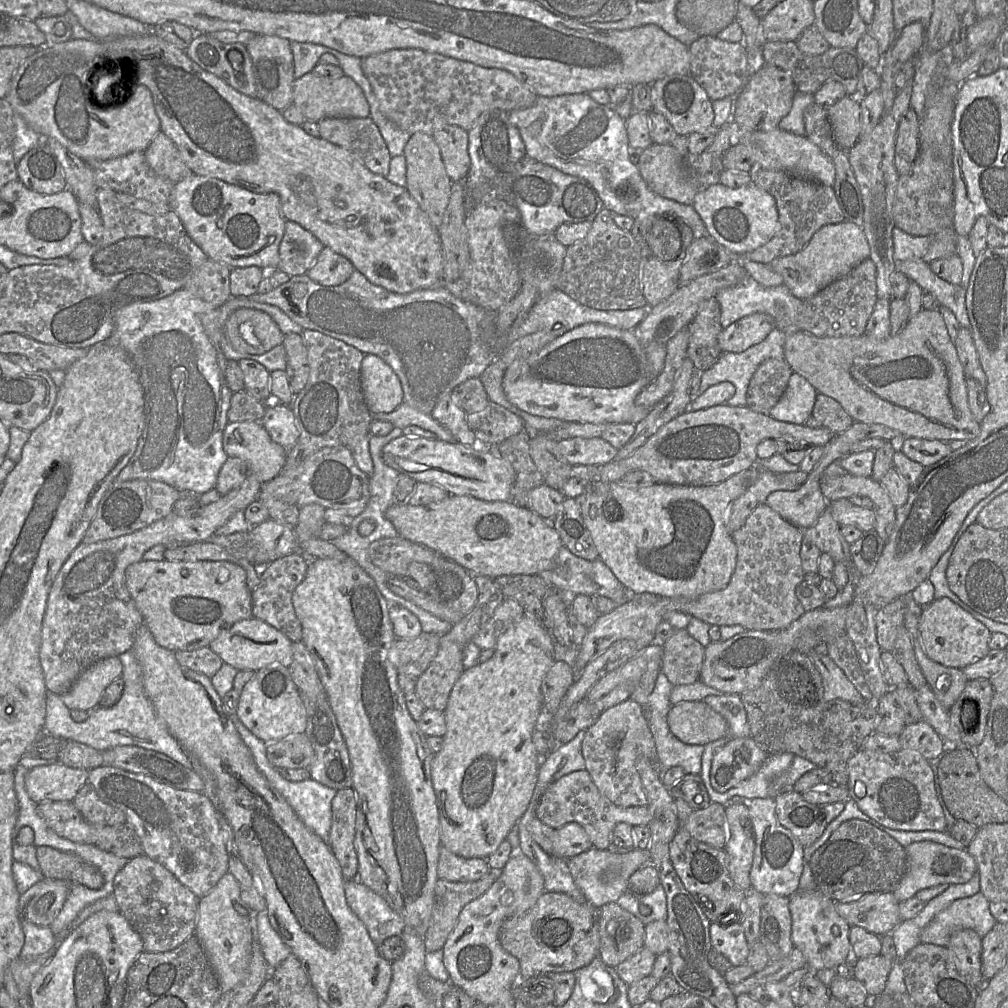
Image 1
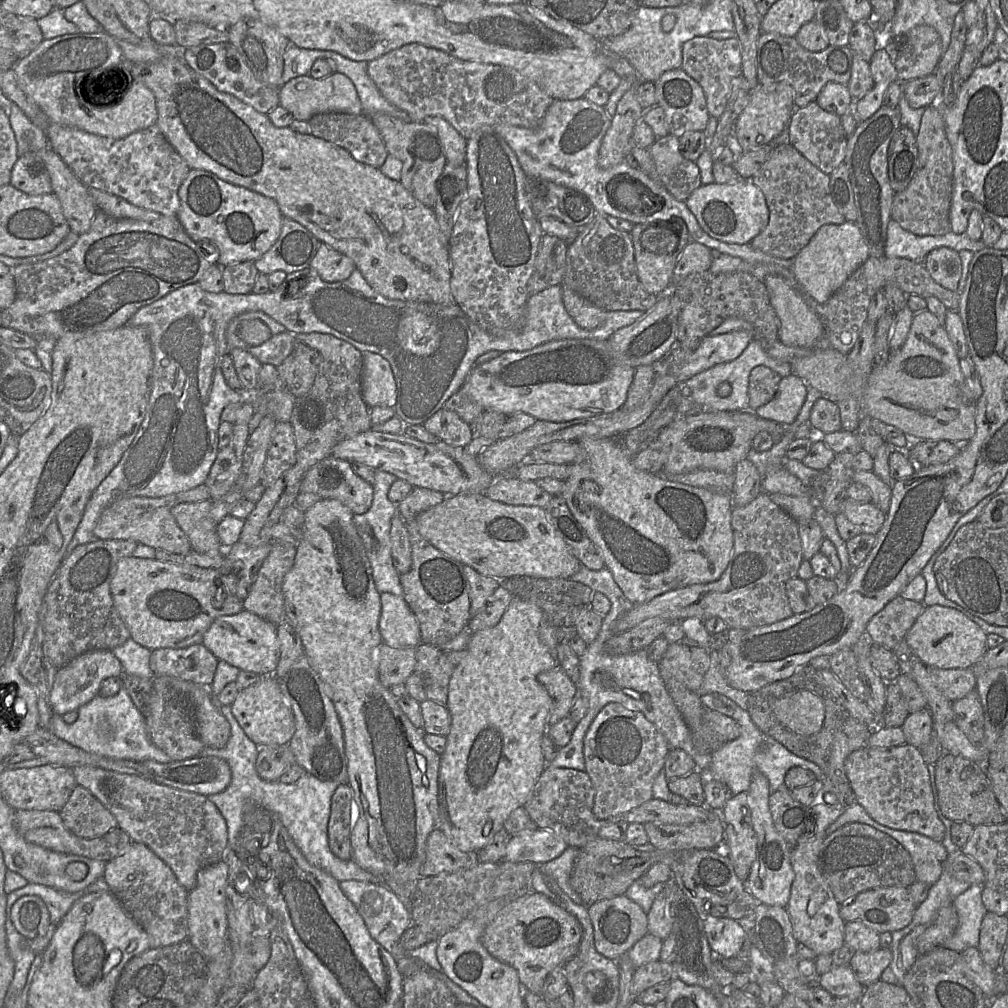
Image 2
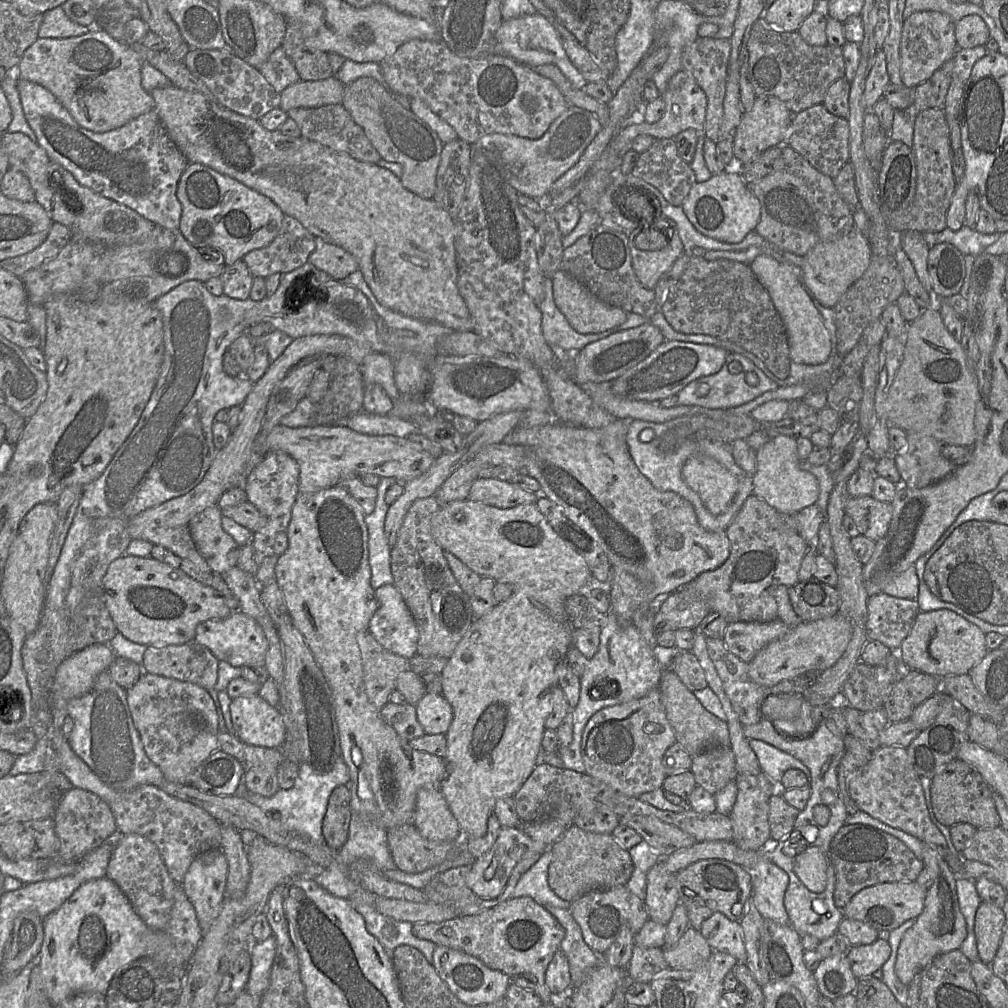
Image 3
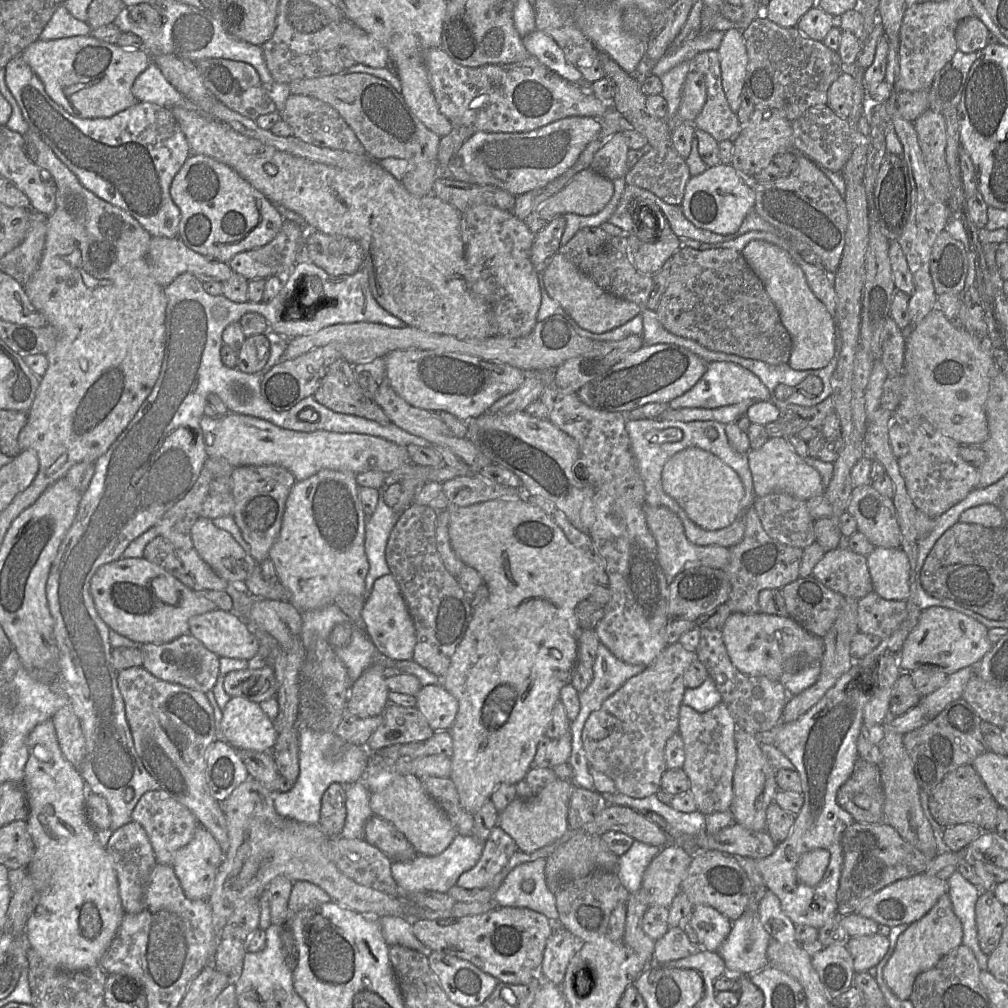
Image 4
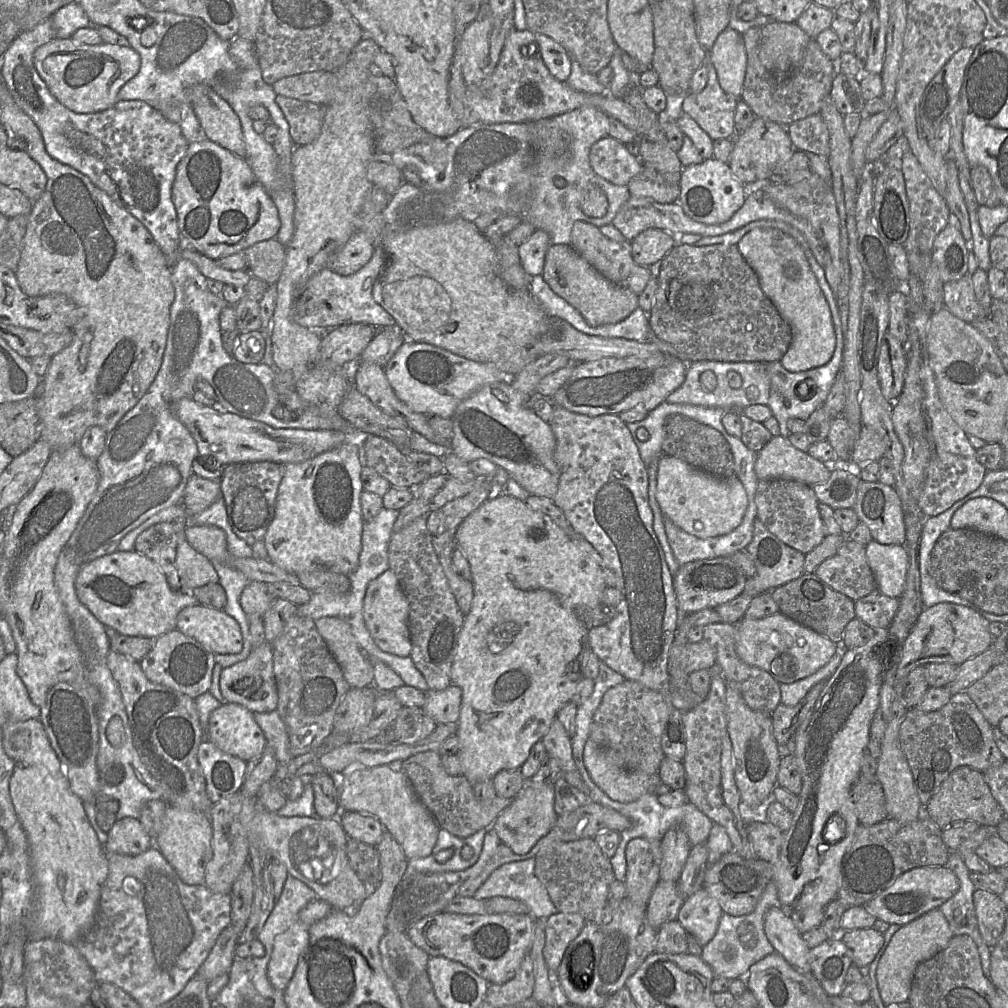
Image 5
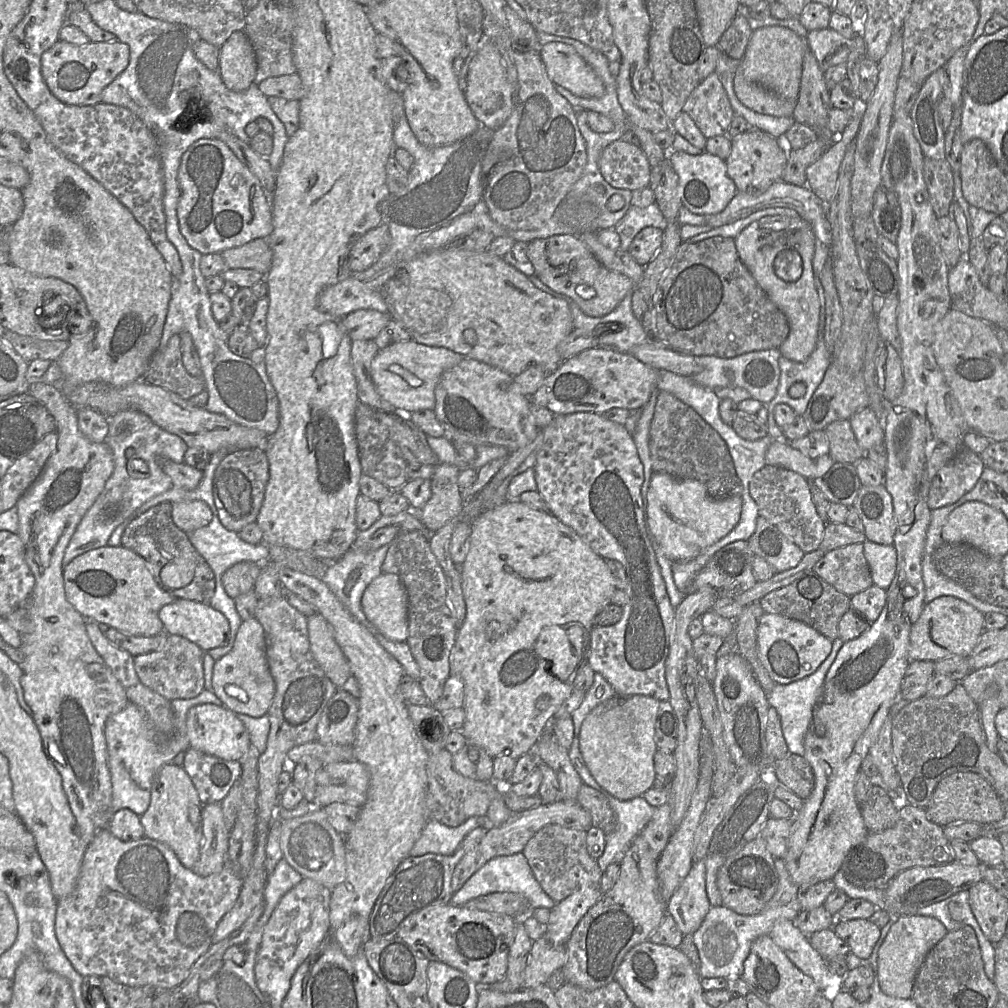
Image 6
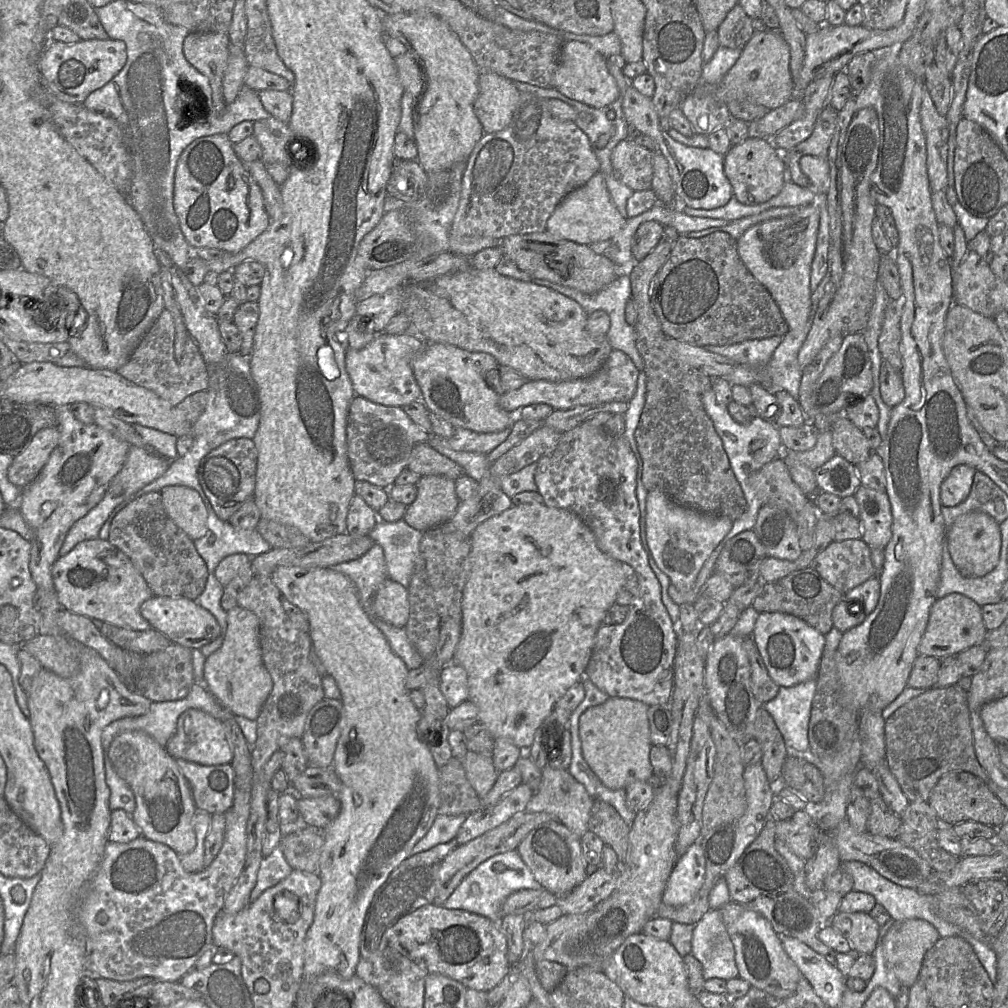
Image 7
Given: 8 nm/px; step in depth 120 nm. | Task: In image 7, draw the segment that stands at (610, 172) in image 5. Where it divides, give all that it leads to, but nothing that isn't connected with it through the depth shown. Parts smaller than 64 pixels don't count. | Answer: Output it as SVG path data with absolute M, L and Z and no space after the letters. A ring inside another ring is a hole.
M631 139L620 141L612 151L615 177L633 191L651 188L654 153Z

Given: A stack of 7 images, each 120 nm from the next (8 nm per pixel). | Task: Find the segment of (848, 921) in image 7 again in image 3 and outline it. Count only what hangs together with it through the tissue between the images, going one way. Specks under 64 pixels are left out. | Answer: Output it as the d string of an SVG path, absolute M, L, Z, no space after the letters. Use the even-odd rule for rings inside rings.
M878 939L869 945L857 945L848 949L846 956L853 975L857 979L872 977L882 968L891 954L887 941Z

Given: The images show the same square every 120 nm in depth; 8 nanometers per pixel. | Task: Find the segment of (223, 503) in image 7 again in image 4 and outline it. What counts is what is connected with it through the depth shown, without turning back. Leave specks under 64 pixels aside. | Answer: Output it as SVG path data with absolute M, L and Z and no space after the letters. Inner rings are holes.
M273 464L235 467L230 477L232 479L231 495L235 503L232 517L249 545L249 554L260 564L269 557L269 550L279 535L286 501L296 479L286 468Z

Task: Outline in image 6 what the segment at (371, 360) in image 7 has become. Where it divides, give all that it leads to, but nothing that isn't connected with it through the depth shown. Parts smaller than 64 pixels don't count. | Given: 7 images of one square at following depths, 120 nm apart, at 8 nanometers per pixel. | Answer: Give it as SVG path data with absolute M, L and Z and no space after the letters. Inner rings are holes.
M409 340L380 349L371 362L370 374L379 395L396 411L409 415L418 410L434 409L435 388L442 374L463 358L448 348L427 346Z

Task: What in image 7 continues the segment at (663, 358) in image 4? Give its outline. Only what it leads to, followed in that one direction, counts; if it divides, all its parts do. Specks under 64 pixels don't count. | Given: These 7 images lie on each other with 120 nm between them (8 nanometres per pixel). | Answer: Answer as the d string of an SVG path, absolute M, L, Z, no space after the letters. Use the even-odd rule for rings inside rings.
M612 350L603 366L593 375L580 379L551 382L547 380L528 381L516 390L500 395L501 408L516 413L524 406L544 403L555 410L567 410L582 405L598 405L609 402L628 403L637 388L639 371L628 355Z

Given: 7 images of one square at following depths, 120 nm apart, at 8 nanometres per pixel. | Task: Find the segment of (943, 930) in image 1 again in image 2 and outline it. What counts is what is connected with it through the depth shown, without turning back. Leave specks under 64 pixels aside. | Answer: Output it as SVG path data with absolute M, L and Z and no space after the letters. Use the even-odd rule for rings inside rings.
M972 884L954 899L953 906L958 915L958 926L942 946L959 953L978 947L981 923L987 913L982 902L982 885Z

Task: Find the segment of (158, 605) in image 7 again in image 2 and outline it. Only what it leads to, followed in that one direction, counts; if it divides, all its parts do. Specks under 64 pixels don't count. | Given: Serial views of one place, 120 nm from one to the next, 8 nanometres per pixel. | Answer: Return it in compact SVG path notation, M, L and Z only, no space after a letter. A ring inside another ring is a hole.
M246 610L216 618L205 632L202 644L218 660L224 660L240 671L254 672L260 676L274 674L279 663L280 652L276 626Z

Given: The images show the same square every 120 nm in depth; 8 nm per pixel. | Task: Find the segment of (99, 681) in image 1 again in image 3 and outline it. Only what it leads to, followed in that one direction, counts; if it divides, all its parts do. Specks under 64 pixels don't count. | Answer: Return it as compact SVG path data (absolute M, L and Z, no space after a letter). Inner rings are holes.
M94 644L66 658L56 669L51 686L50 710L52 723L61 729L67 713L67 704L70 700L88 693L94 685L98 675L109 669L117 655L106 644Z

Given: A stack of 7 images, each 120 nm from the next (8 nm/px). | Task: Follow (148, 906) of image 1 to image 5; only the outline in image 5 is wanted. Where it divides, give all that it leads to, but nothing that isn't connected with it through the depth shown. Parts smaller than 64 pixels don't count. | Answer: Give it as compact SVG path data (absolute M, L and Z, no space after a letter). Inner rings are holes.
M132 817L116 820L107 835L104 847L108 853L135 856L152 846L152 840L139 819Z

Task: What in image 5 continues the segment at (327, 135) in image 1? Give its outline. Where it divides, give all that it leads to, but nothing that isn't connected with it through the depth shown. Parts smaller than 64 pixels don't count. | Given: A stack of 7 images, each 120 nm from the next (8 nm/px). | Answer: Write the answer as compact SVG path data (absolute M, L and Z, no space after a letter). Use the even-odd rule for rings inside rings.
M281 95L275 101L289 124L296 146L312 143L320 135L326 106Z

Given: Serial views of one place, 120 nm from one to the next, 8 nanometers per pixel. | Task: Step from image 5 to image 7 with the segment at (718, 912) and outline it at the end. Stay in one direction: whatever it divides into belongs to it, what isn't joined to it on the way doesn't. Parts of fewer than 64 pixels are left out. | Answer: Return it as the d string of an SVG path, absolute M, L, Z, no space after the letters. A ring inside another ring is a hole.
M697 841L677 858L667 881L662 903L675 907L690 903L702 887L704 875L704 851Z

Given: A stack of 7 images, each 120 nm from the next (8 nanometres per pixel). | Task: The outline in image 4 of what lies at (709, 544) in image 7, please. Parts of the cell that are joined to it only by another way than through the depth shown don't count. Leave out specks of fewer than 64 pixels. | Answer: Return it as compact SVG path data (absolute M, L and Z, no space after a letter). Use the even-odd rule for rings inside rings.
M688 447L665 463L662 486L687 516L706 530L719 530L731 525L740 511L744 496L744 487L738 474L720 458L698 447Z

